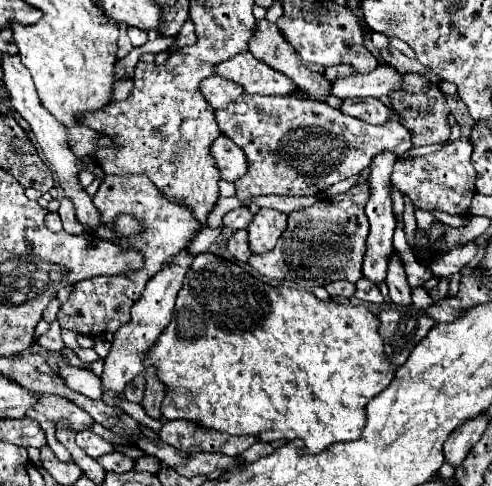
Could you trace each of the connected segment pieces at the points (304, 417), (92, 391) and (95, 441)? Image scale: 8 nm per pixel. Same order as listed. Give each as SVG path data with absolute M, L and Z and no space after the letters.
M202 252L196 256L196 262L192 262L182 290L178 292L176 308L172 314L172 322L168 328L160 334L156 344L148 350L148 358L144 360L146 366L154 366L158 370L158 378L166 384L166 398L162 402L162 414L168 420L184 418L184 420L196 420L204 424L206 428L218 430L218 432L228 432L232 436L256 436L264 442L272 442L278 438L294 440L300 438L304 440L305 447L299 449L300 455L314 455L322 452L334 442L348 442L348 440L358 440L362 436L364 428L364 406L368 404L370 398L380 394L396 374L396 368L388 364L388 358L384 356L384 340L380 340L378 334L380 320L374 316L368 308L364 306L354 306L354 304L336 304L336 302L324 302L318 300L312 292L306 290L296 290L296 288L286 288L286 286L270 286L248 272L242 272L240 266L234 262L220 258L212 252Z
M60 360L60 376L72 390L86 394L92 400L102 400L104 390L100 388L100 378L90 370L76 368L76 366L70 366L68 360Z
M90 430L78 432L78 434L76 434L76 444L78 444L88 456L92 456L94 460L100 458L100 456L104 456L104 454L114 452L114 446L112 446L112 444L108 444L104 438L96 436L96 434L90 432Z

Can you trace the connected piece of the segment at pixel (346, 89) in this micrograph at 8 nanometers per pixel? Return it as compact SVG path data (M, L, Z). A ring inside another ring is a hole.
M380 64L370 74L350 74L346 78L338 78L332 82L332 96L338 98L354 98L354 96L374 96L374 98L390 98L392 92L404 88L402 72L396 68L388 68L388 64Z

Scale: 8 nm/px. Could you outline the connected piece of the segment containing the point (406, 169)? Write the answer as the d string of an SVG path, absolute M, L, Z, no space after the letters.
M458 138L450 144L446 144L442 150L432 152L422 158L398 158L392 172L392 186L400 190L404 196L408 196L416 210L424 212L448 212L448 214L460 214L468 216L470 202L476 194L474 182L476 182L476 170L470 162L472 156L472 140L470 138Z

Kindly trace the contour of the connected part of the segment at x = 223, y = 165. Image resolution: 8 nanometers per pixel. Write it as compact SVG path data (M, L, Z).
M224 136L212 144L212 156L218 162L222 178L228 182L236 182L248 170L248 158L244 158L244 152Z

